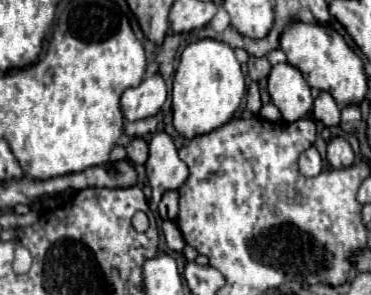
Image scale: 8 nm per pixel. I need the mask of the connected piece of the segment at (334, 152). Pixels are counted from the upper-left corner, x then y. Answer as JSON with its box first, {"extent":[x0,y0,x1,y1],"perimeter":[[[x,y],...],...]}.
{"extent":[327,136,355,168],"perimeter":[[[339,136],[339,138],[331,138],[331,142],[327,144],[327,162],[333,166],[333,168],[349,168],[353,166],[355,162],[355,154],[353,154],[353,148],[351,144]]]}

